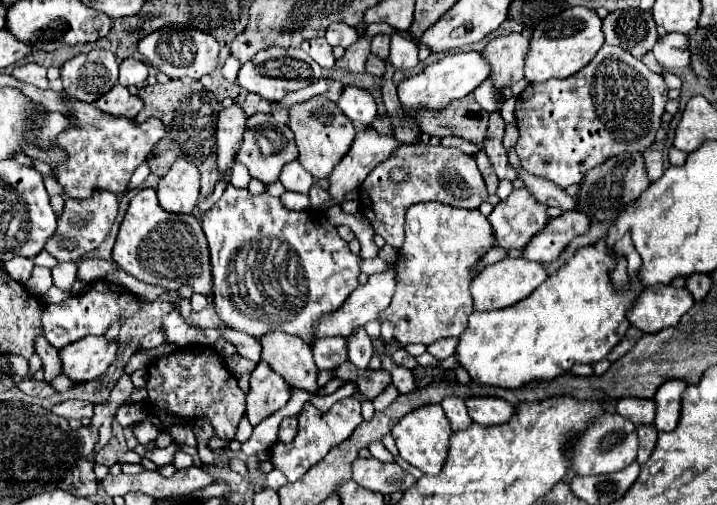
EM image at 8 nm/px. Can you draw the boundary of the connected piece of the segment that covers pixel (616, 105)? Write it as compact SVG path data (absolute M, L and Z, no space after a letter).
M604 44L596 58L566 80L548 80L540 86L528 84L528 88L518 96L516 102L516 124L520 138L516 142L516 152L524 170L552 180L560 188L578 184L580 178L592 168L604 162L604 158L624 154L624 152L644 152L654 144L656 132L662 124L664 106L668 102L668 86L664 78L648 70L638 58L620 46Z

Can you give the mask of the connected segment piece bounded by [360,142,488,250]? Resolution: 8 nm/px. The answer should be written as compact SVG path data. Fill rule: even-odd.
M424 142L396 148L388 160L378 164L366 176L366 180L360 186L362 214L370 220L374 232L380 234L386 240L386 244L398 250L404 244L404 214L412 204L436 200L448 206L470 210L470 208L478 208L486 198L488 198L488 192L484 190L484 180L480 178L480 172L476 168L476 160L472 154L466 154L458 148L428 146ZM394 166L404 166L410 170L408 182L402 182L400 186L392 186L392 182L388 182L388 172Z

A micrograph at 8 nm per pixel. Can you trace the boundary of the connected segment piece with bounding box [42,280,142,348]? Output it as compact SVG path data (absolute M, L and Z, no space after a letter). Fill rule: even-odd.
M96 280L88 284L88 290L80 296L70 296L60 304L46 306L42 314L42 330L44 338L54 346L62 348L86 336L102 336L114 322L122 322L132 318L142 308L142 300L130 294L124 286L112 284L106 280Z

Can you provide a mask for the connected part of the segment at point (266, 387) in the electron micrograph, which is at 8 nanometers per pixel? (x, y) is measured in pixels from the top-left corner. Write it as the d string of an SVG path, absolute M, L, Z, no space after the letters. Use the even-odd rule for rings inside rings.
M264 362L250 374L250 390L246 394L246 418L252 426L258 426L264 418L280 410L290 398L290 386L272 372Z

